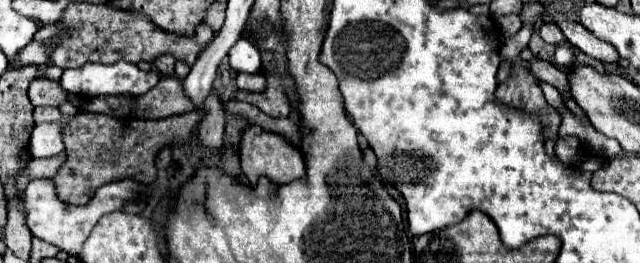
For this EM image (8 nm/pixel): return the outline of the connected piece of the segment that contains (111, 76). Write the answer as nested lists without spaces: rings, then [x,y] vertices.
[[[117,61],[113,65],[101,65],[101,63],[87,63],[77,69],[65,69],[61,75],[61,87],[77,97],[99,97],[99,95],[143,95],[152,89],[160,80],[160,75],[155,71],[141,71],[137,65],[127,61]]]

